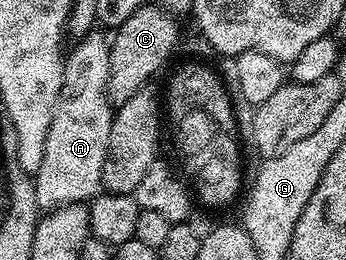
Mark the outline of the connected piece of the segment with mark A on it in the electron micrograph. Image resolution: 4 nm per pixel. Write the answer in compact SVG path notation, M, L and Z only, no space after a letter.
M100 30L89 32L83 40L73 43L65 55L62 86L56 99L50 130L46 134L46 150L42 153L42 166L38 166L34 174L37 209L59 210L74 204L84 204L101 191L102 166L106 162L110 126L114 115L114 106L108 101L106 90L106 82L110 78L110 43L106 36L104 40L103 34L105 35Z

